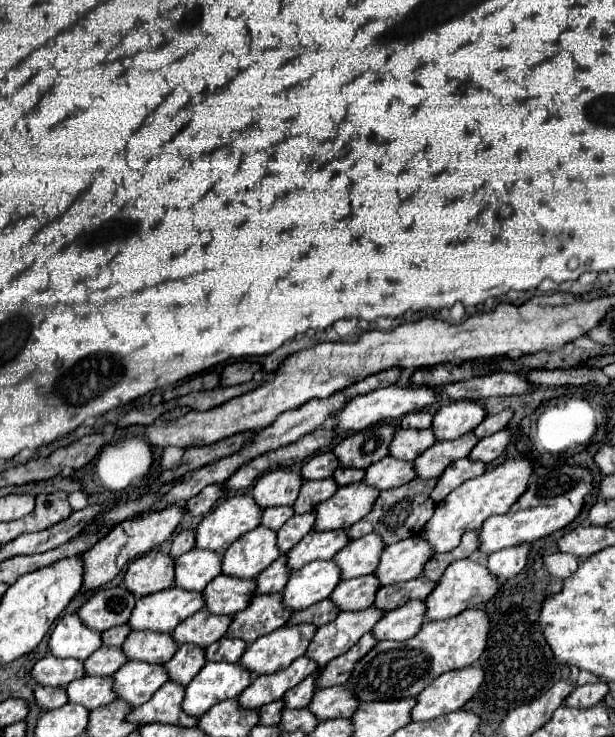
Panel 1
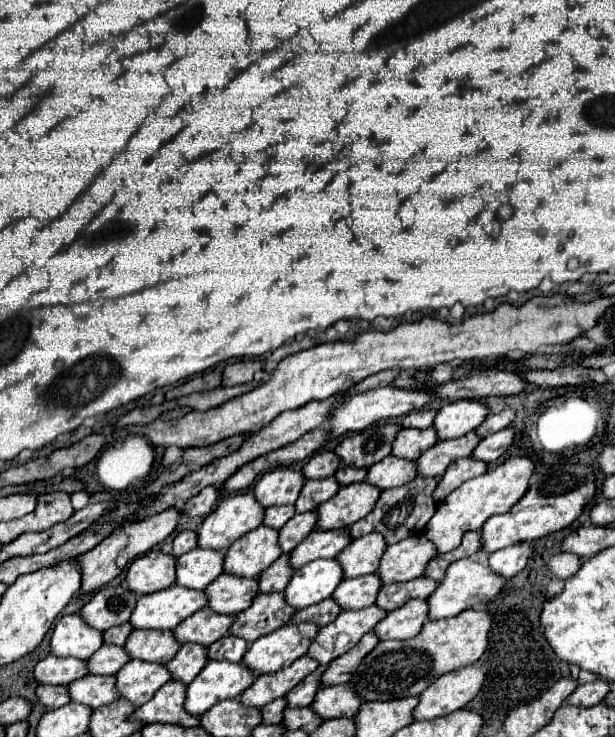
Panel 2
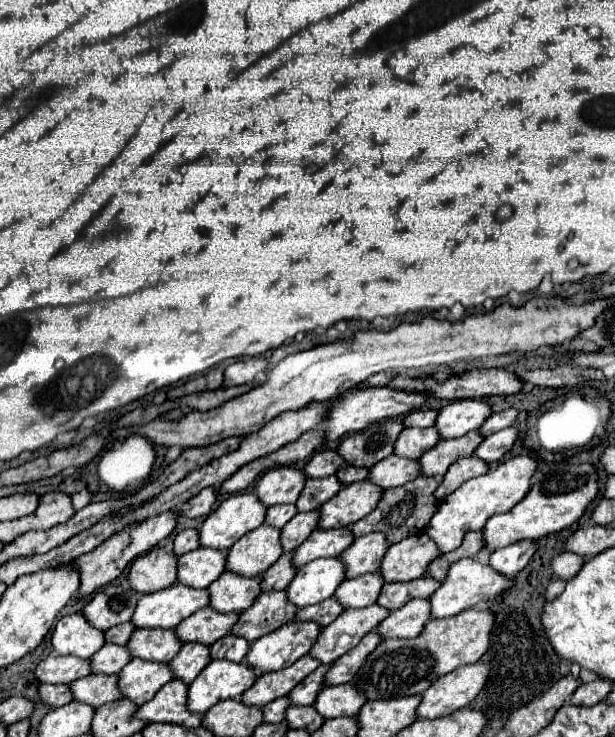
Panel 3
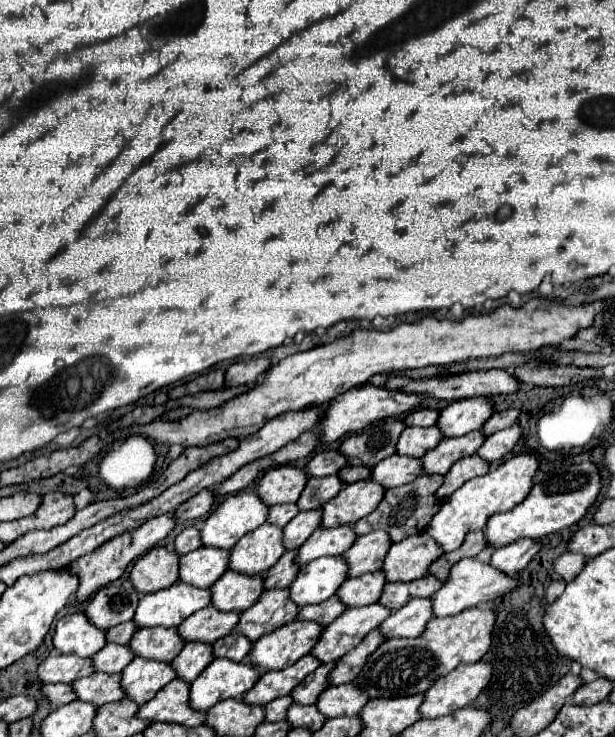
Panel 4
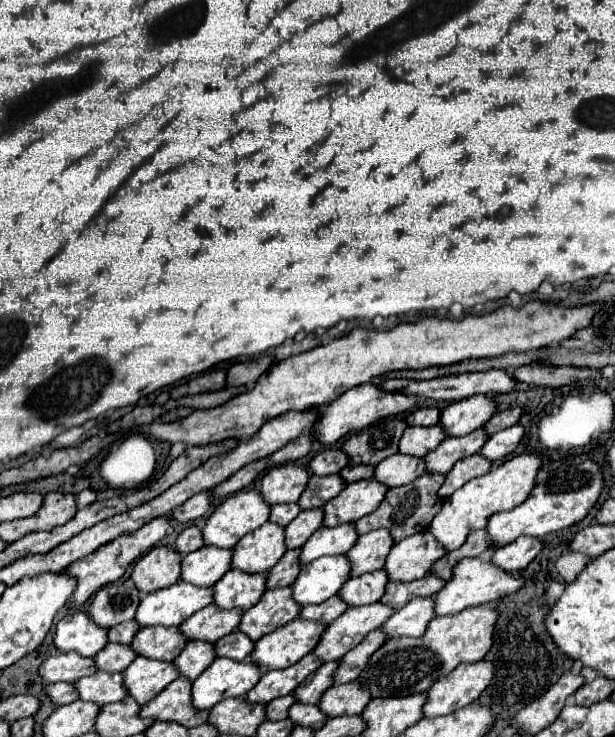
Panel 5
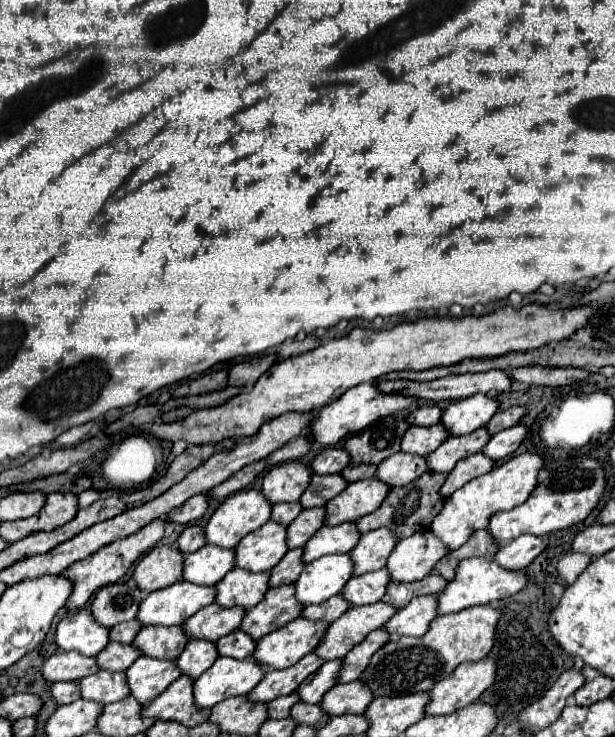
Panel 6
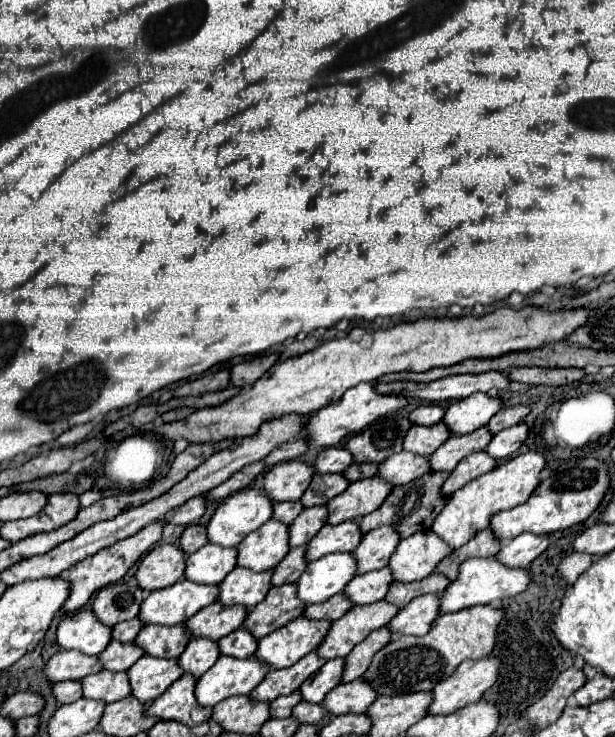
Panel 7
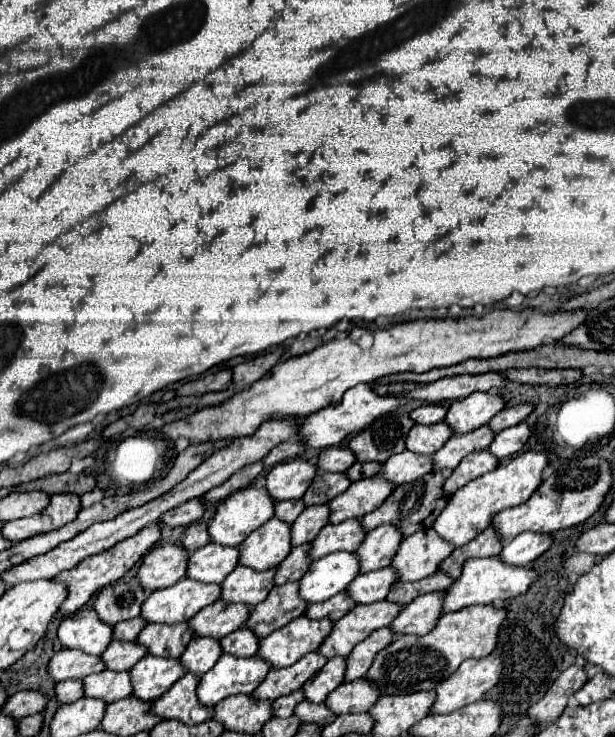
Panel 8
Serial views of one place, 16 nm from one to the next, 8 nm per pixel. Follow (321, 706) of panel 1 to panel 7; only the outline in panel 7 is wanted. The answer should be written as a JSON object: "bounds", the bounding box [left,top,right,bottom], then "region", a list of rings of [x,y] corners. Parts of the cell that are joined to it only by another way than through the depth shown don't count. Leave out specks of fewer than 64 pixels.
{"bounds":[322,680,376,716],"region":[[[354,680],[348,684],[338,684],[332,692],[328,692],[328,696],[324,696],[322,704],[334,716],[364,714],[368,710],[368,706],[374,702],[374,698],[376,698],[376,694],[366,682]]]}

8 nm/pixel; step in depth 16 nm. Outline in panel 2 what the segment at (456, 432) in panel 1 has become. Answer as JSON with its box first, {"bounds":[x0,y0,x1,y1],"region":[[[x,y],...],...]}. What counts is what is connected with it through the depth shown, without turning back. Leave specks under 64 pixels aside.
{"bounds":[434,400,488,440],"region":[[[458,400],[438,410],[434,418],[434,430],[438,440],[460,438],[476,430],[486,416],[488,416],[488,408],[484,404],[476,400]]]}

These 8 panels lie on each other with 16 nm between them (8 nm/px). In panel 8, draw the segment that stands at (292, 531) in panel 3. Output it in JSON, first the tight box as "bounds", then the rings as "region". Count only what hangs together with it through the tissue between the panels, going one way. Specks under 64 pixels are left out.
{"bounds":[290,506,328,546],"region":[[[328,506],[306,508],[292,522],[292,528],[290,528],[292,546],[308,544],[308,540],[312,540],[312,536],[316,536],[316,532],[320,532],[320,528],[326,526],[326,524],[328,524]]]}

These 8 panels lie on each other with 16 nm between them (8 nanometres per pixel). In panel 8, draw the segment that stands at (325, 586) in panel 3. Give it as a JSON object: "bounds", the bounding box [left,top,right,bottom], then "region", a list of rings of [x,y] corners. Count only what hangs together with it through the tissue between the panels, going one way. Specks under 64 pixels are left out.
{"bounds":[300,552,358,604],"region":[[[352,552],[328,554],[314,560],[300,578],[300,598],[308,604],[324,602],[342,592],[358,576],[358,560]]]}

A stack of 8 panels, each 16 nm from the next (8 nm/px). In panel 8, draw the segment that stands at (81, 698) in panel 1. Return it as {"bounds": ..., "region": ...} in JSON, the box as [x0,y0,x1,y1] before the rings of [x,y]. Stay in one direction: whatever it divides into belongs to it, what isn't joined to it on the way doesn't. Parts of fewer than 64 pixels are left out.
{"bounds":[82,670,132,704],"region":[[[102,670],[98,674],[86,676],[82,682],[84,682],[84,696],[86,698],[98,698],[108,704],[132,694],[132,684],[128,680],[128,672]]]}

